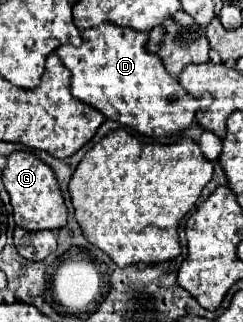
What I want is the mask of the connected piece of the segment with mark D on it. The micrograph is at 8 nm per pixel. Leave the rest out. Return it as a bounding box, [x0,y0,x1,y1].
[56,23,213,137]

